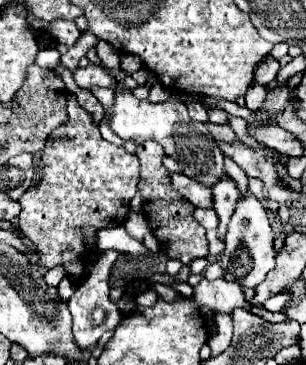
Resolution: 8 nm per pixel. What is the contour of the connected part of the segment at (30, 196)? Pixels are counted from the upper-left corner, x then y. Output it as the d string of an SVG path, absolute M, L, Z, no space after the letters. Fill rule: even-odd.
M75 94L67 96L67 114L69 120L47 136L43 150L33 154L35 176L31 188L19 198L21 214L17 228L35 244L41 266L53 268L57 264L63 264L67 276L71 276L75 282L81 282L81 278L89 274L89 268L97 258L97 248L93 246L95 232L107 226L121 226L131 212L129 202L139 182L139 160L135 154L125 152L125 148L103 140L97 124L91 120L91 116L87 116L87 110L79 108Z

